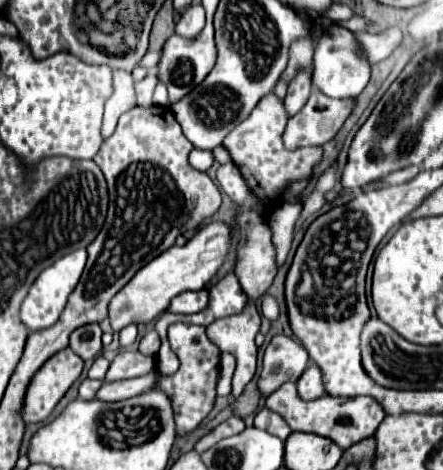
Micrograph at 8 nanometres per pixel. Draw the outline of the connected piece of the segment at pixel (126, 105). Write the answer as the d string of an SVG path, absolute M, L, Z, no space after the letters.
M116 70L114 72L114 94L106 100L104 108L104 120L102 120L102 138L110 138L118 118L136 106L136 94L134 94L134 80L130 84L130 74L126 70Z

